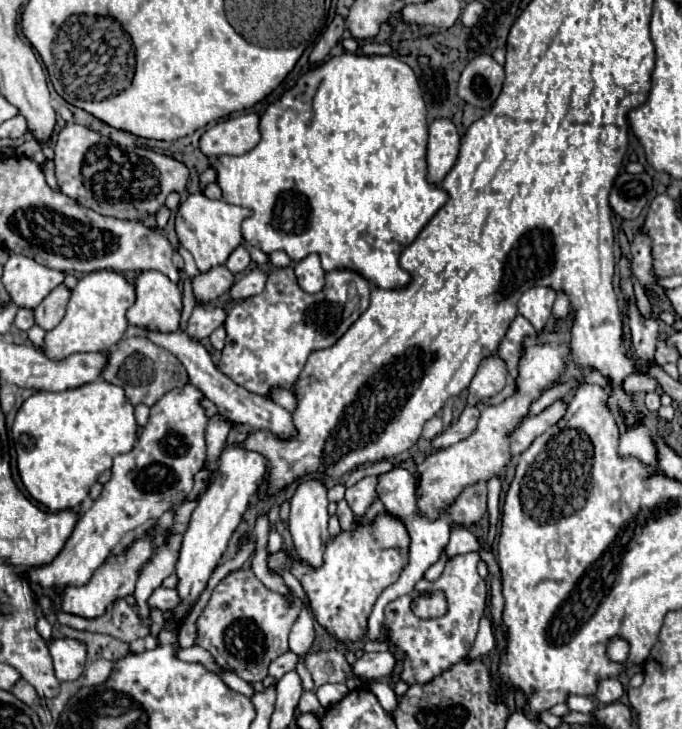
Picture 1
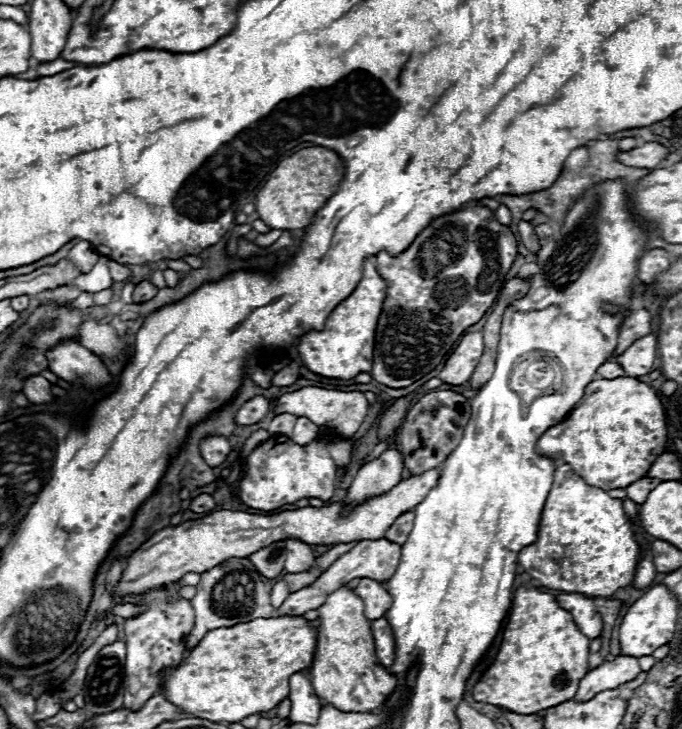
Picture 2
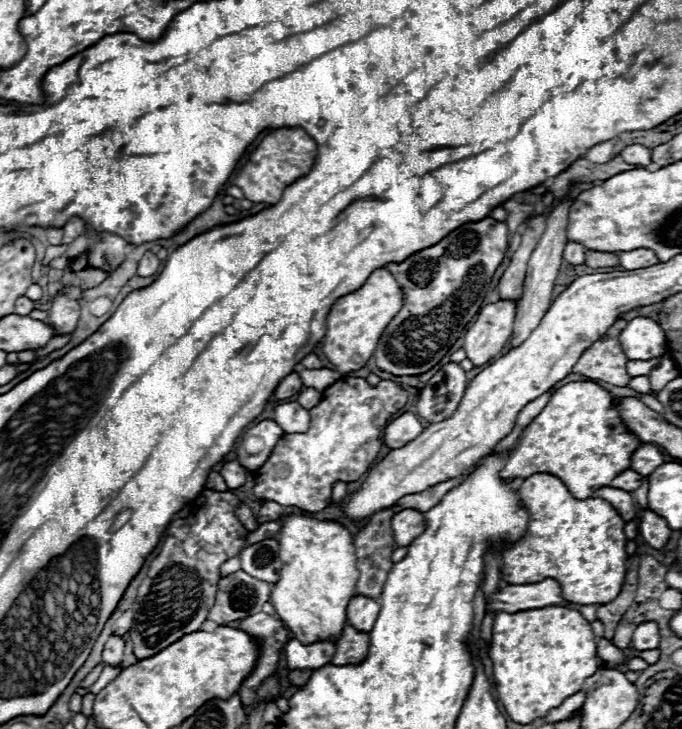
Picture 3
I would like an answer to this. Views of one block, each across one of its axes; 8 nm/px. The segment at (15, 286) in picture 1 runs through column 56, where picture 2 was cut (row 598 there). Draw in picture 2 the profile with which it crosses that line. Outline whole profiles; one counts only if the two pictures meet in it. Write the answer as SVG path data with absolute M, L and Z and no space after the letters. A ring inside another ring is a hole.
M278 580L276 584L274 584L274 588L272 588L272 592L270 592L270 602L272 602L272 606L274 608L278 608L286 598L288 598L288 590L286 590L286 582L284 580Z

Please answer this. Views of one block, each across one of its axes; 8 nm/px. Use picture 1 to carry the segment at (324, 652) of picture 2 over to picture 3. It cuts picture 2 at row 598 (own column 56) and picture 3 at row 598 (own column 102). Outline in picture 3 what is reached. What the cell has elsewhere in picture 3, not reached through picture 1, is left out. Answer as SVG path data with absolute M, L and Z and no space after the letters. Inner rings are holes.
M292 512L286 518L280 516L280 522L278 556L282 568L280 580L272 586L270 602L278 618L302 644L324 638L336 640L346 626L346 606L354 596L354 584L358 580L352 534L340 522L318 520L306 512Z

